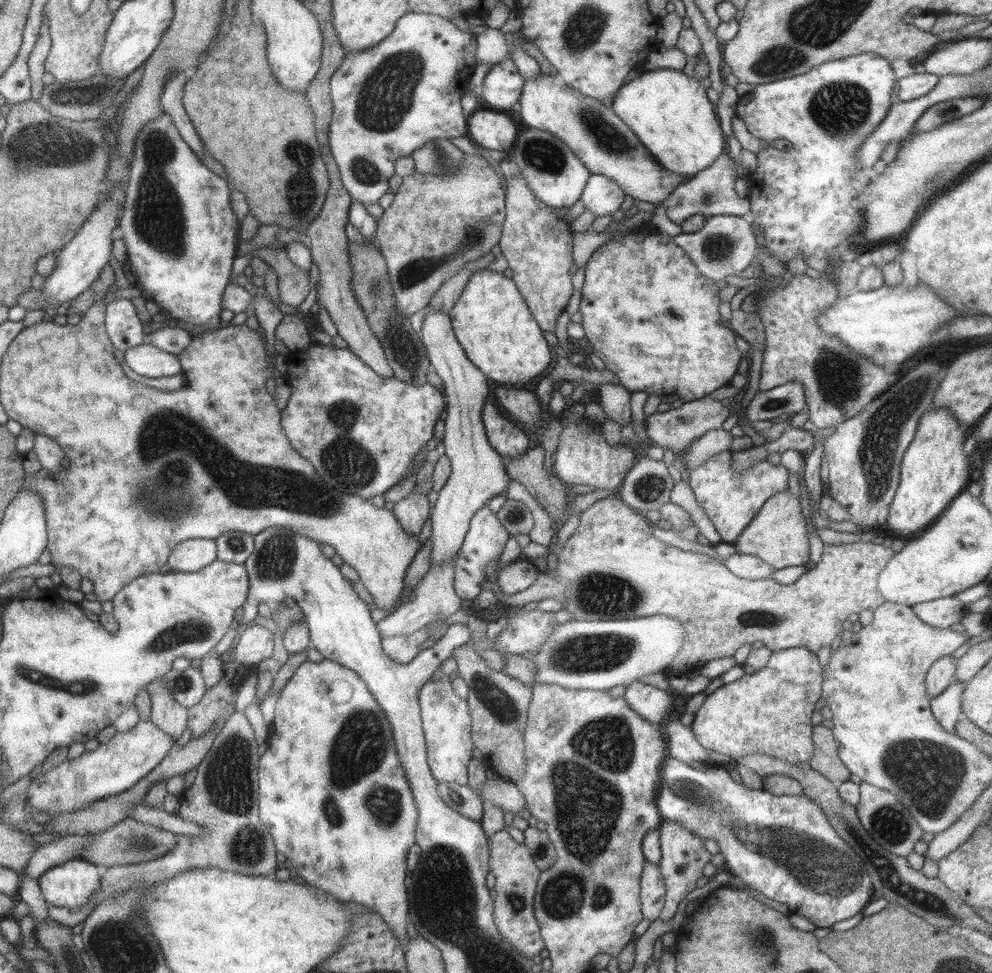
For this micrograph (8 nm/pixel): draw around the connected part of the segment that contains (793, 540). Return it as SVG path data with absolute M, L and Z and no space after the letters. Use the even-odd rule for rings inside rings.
M786 490L774 494L762 505L752 523L735 540L734 546L738 548L738 553L760 558L775 570L788 566L808 566L811 547L807 528L800 500L790 490Z

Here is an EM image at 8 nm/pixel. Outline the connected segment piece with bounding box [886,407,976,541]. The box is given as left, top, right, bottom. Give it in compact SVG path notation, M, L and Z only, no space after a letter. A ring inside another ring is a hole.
M946 407L933 408L923 414L918 421L913 441L905 450L901 462L901 477L899 488L889 509L886 525L894 534L904 538L906 541L920 536L948 509L948 506L956 499L956 496L966 488L969 478L974 470L976 457L967 457L964 453L966 440L965 427Z

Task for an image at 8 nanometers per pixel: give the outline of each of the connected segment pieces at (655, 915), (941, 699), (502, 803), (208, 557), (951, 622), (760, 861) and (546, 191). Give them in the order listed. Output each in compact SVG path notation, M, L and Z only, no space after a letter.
M644 861L640 875L642 912L651 923L658 920L665 905L666 885L659 865Z
M955 679L944 689L944 692L931 698L931 711L934 718L949 733L955 733L956 723L964 718L962 701L965 688L966 684Z
M487 778L485 785L479 788L479 797L483 802L491 802L504 812L512 812L518 816L527 808L525 796L514 783L505 779Z
M188 539L172 551L168 564L172 570L198 572L217 560L215 539Z
M954 596L919 602L912 606L912 610L929 626L951 629L960 627L962 619L969 612L968 607L969 605Z
M666 756L665 759L655 800L662 818L686 826L704 840L715 840L731 875L742 878L764 896L786 904L790 912L805 916L816 927L832 928L835 922L865 910L874 890L864 861L834 830L824 811L811 798L804 794L776 795L764 788L746 787L731 778L732 768L726 765L710 765L700 771L677 758Z
M533 128L522 132L516 146L512 148L514 154L510 154L510 158L518 165L528 186L544 204L554 208L571 207L581 197L591 172L564 142L552 135Z

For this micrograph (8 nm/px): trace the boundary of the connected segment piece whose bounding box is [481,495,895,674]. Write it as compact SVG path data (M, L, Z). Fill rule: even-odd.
M617 495L598 500L582 512L578 529L560 549L556 560L556 577L541 572L530 588L509 595L503 595L499 584L488 578L481 582L481 589L492 590L503 605L520 608L535 600L555 598L565 602L564 609L573 614L572 621L628 620L654 614L672 616L686 628L686 637L676 658L665 668L666 674L678 674L683 668L695 670L708 661L733 657L741 646L753 642L764 642L764 646L771 651L804 647L817 655L820 648L830 646L835 638L842 635L842 625L848 621L850 614L859 614L862 610L875 611L887 601L880 592L878 579L895 553L872 541L824 544L820 563L809 567L796 582L785 585L772 578L746 580L706 554L670 547L652 534L653 526L642 513L630 508Z

